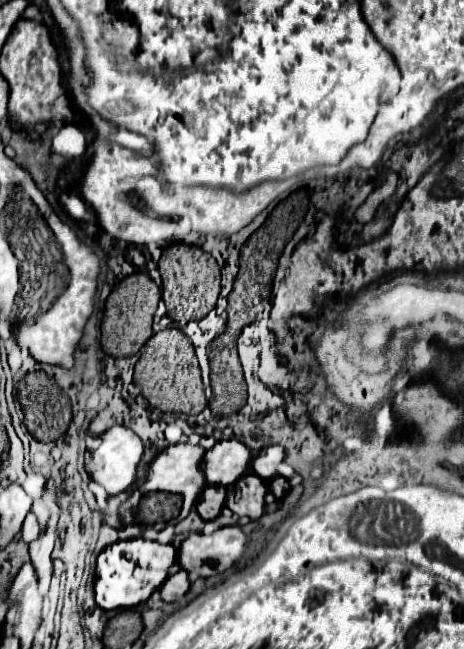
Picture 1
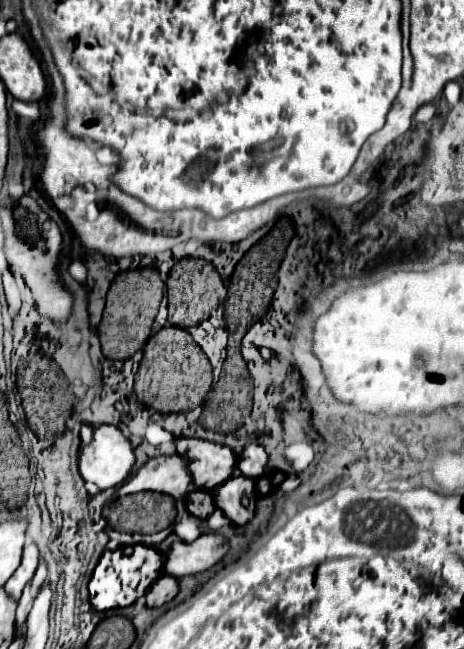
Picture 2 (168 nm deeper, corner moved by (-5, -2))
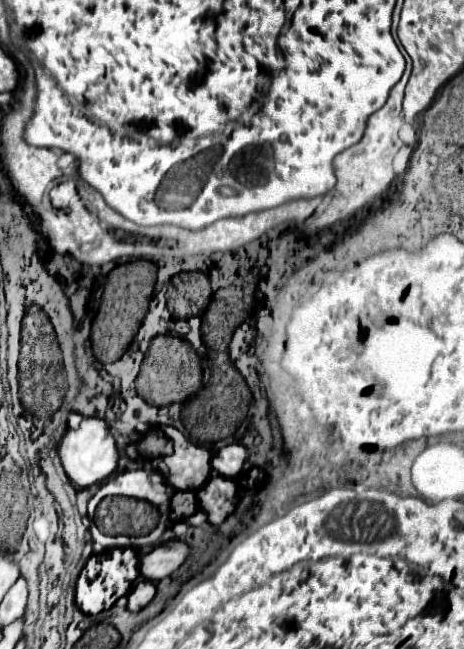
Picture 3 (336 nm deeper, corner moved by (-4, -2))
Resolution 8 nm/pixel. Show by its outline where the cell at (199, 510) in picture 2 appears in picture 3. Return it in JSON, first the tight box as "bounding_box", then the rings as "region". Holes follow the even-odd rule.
{"bounding_box":[170,490,198,520],"region":[[[192,490],[176,492],[176,494],[172,496],[170,508],[172,508],[172,512],[170,512],[170,518],[172,518],[172,520],[186,520],[186,518],[190,518],[190,516],[196,514],[196,510],[198,510],[196,494],[194,494]]]}

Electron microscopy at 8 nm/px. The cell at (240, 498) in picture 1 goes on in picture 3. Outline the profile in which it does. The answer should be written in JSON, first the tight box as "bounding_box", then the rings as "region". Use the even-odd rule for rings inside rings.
{"bounding_box":[198,476,238,526],"region":[[[212,476],[210,482],[206,482],[198,492],[200,508],[208,514],[208,522],[214,526],[220,526],[238,504],[238,488],[236,484],[226,476]]]}

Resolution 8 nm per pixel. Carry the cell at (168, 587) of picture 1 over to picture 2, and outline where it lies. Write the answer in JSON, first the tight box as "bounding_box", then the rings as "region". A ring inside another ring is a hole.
{"bounding_box":[145,574,179,608],"region":[[[161,574],[147,590],[145,594],[145,606],[149,608],[157,608],[167,604],[169,600],[173,600],[179,592],[179,584],[175,578],[167,578],[167,574]]]}

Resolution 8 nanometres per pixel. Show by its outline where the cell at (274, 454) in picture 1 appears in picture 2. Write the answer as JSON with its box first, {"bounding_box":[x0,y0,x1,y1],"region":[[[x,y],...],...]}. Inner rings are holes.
{"bounding_box":[237,444,267,478],"region":[[[249,444],[243,448],[243,452],[237,458],[237,468],[243,476],[247,478],[259,478],[265,470],[267,464],[267,452],[263,446],[259,444]]]}

